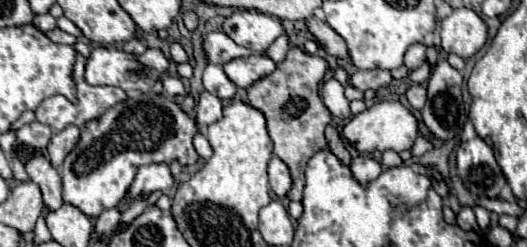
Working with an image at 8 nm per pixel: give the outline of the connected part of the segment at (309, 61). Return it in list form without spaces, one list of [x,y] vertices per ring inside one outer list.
[[[290,47],[290,51],[286,53],[286,59],[276,63],[276,69],[270,75],[258,79],[246,89],[248,103],[256,107],[258,111],[262,111],[266,117],[268,135],[274,143],[274,155],[278,155],[292,173],[292,189],[288,191],[290,201],[302,199],[306,161],[316,151],[328,147],[324,129],[332,121],[332,115],[322,103],[322,97],[318,93],[320,83],[328,69],[330,65],[326,59],[318,55],[310,55],[300,47]]]

